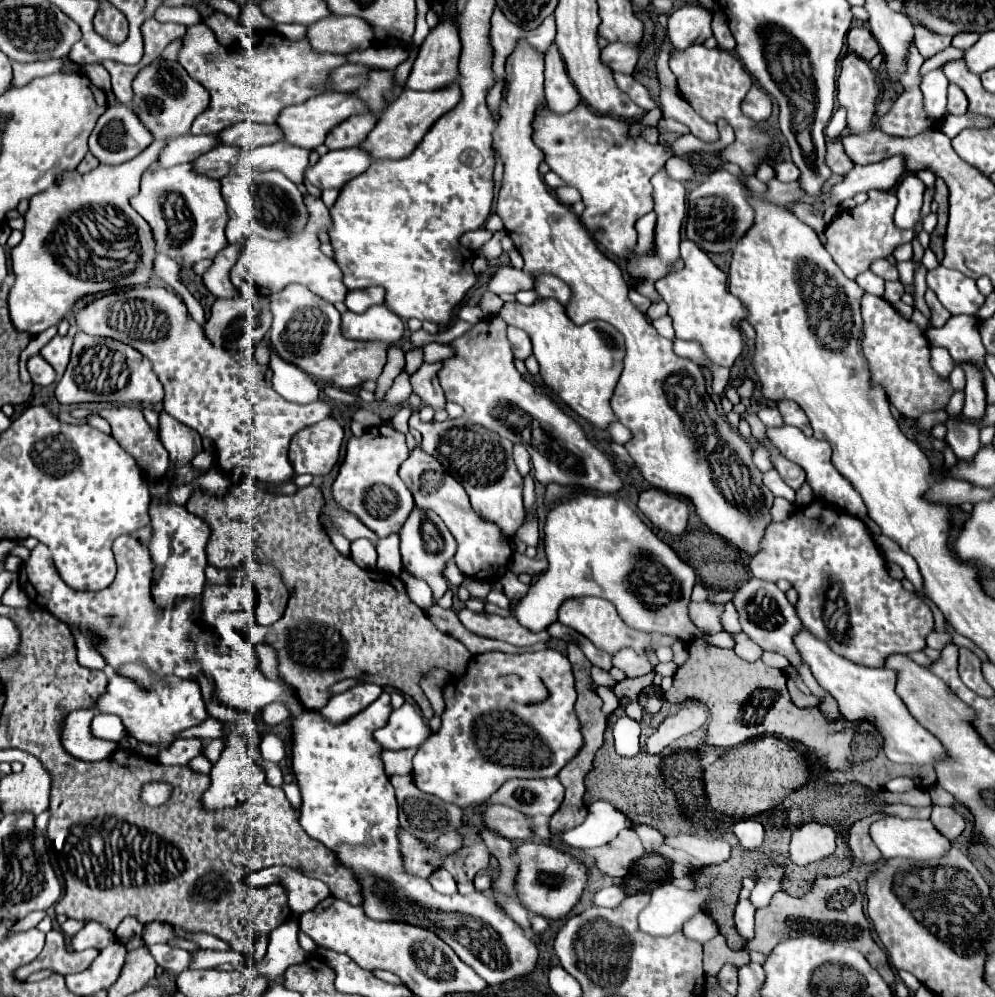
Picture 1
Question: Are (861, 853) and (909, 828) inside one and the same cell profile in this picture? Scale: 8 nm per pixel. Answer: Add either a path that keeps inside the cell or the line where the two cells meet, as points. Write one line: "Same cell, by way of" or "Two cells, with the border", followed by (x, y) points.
Two cells, with the border (882, 858), (881, 852), (871, 839), (869, 829), (871, 823), (884, 818), (884, 816)

